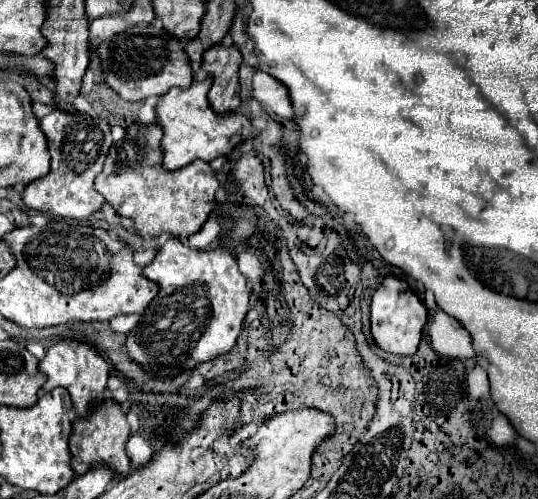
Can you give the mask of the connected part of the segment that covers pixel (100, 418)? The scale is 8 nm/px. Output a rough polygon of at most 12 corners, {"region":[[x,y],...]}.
{"region":[[104,399],[70,437],[72,469],[108,463],[128,475],[130,425],[122,405]]}

